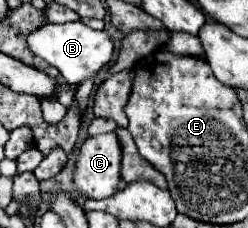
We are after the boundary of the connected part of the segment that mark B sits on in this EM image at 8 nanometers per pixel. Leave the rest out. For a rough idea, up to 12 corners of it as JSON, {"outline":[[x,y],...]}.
{"outline":[[44,23],[26,45],[68,83],[112,59],[106,31]]}

